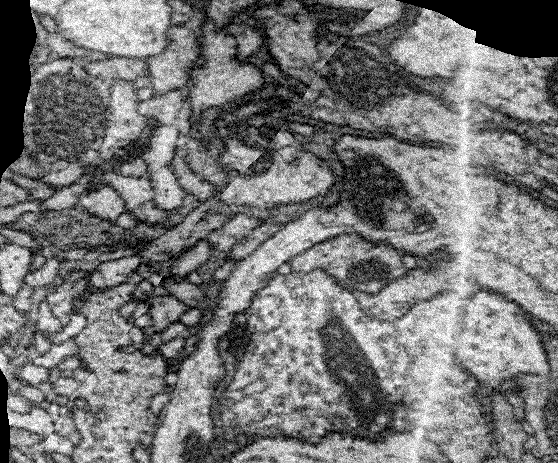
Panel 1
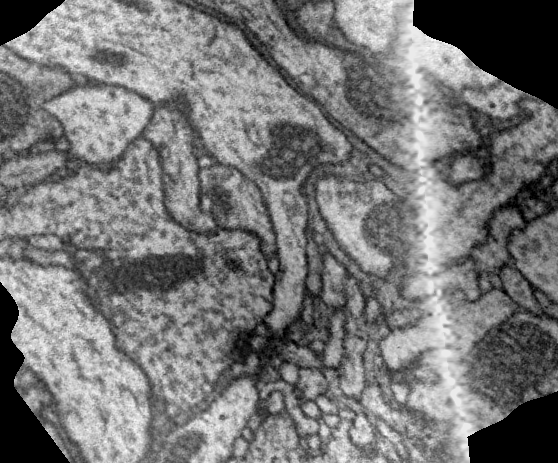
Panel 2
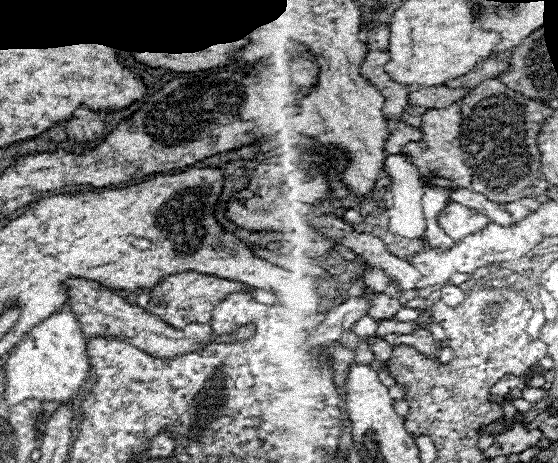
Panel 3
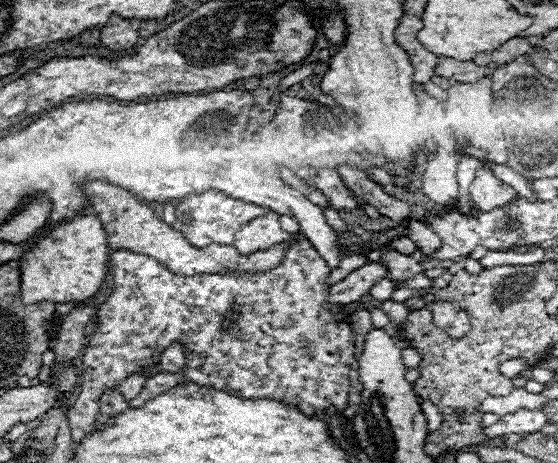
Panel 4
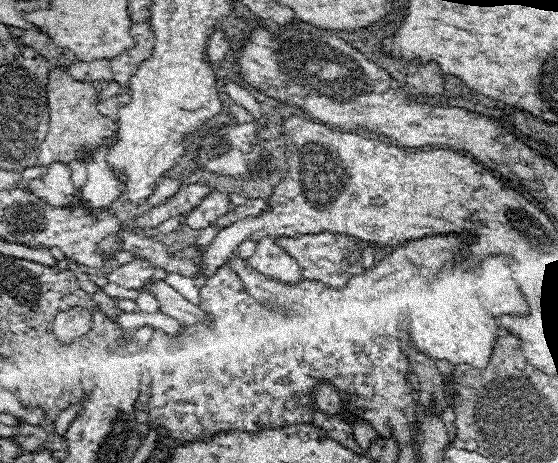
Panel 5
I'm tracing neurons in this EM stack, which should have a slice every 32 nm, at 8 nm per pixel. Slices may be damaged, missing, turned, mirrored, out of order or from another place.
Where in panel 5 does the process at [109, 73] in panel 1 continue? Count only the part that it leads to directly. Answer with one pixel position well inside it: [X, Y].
[90, 71]

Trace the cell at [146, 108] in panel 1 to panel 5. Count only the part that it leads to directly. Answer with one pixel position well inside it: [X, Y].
[109, 108]

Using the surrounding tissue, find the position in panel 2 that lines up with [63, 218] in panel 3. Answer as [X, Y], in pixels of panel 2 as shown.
[229, 50]

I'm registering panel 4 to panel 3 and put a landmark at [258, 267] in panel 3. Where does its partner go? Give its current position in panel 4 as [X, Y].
[287, 196]

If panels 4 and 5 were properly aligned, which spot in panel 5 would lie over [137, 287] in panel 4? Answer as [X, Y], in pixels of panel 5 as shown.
[373, 336]

